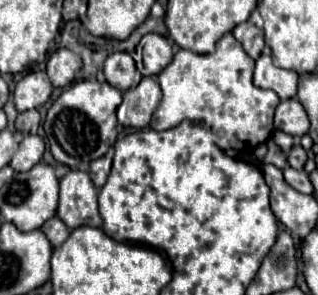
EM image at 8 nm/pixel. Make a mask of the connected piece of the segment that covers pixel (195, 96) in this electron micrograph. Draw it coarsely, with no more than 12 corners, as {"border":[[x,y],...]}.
{"border":[[231,33],[179,49],[151,129],[205,123],[221,149],[273,133],[277,93]]}

